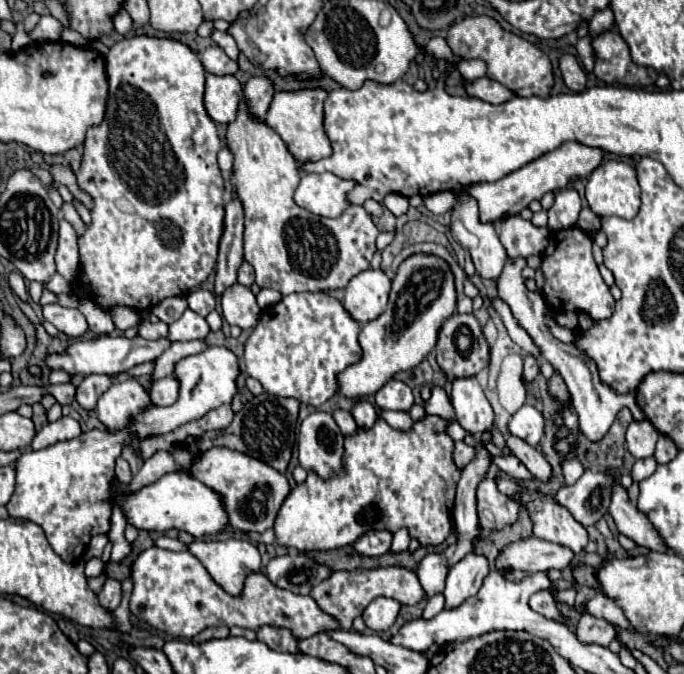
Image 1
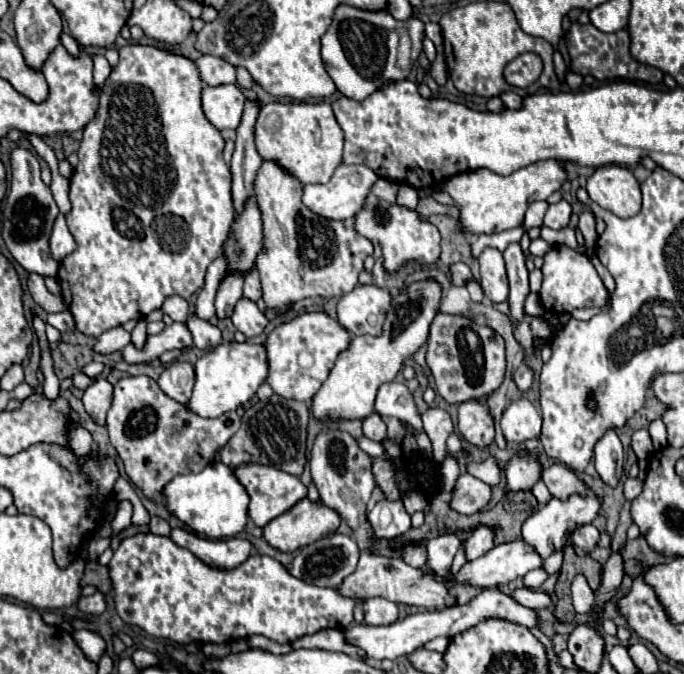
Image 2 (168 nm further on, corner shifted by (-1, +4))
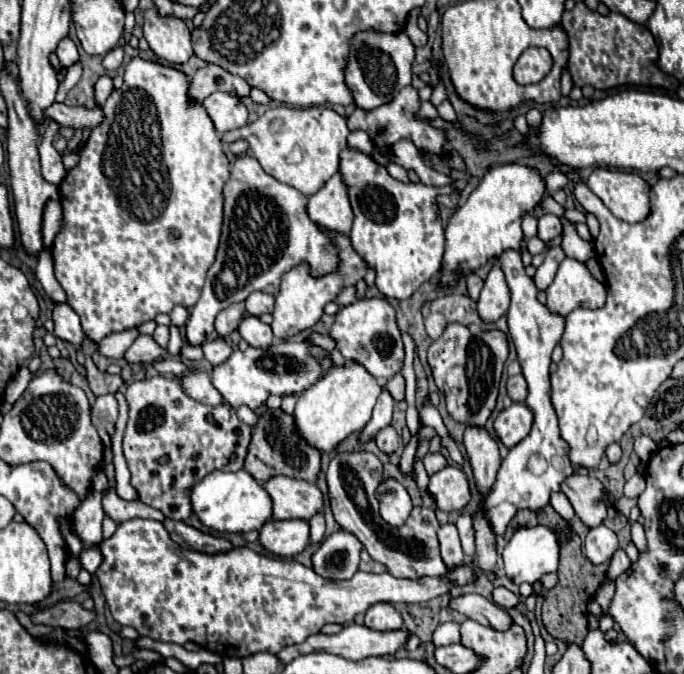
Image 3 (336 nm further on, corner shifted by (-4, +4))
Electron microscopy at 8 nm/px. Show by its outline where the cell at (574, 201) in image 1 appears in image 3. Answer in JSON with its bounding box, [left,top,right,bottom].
[539,213,561,243]

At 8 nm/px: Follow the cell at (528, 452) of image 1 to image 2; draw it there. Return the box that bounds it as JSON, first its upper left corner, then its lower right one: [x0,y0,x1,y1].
[542,463,590,501]

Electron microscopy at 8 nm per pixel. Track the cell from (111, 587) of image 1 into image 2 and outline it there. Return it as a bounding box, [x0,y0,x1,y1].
[78,591,106,617]

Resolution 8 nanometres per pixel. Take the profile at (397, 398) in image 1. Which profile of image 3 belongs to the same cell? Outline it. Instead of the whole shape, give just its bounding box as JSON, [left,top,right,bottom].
[363,389,395,439]

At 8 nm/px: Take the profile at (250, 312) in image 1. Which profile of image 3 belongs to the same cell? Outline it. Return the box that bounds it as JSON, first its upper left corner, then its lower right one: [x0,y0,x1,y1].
[239,317,273,347]

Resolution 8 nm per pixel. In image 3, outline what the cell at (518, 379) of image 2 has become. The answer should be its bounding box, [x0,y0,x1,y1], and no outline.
[507,375,527,401]

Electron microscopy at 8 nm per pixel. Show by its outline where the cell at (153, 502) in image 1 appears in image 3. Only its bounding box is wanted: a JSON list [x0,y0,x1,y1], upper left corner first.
[191,469,271,533]

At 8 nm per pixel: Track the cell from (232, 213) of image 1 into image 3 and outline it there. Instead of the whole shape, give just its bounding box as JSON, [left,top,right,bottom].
[215,301,245,337]

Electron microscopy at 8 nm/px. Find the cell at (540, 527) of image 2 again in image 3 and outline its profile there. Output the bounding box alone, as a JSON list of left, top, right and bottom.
[503,525,569,585]

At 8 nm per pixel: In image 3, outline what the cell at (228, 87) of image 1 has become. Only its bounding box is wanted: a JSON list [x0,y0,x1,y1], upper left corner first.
[203,93,247,133]

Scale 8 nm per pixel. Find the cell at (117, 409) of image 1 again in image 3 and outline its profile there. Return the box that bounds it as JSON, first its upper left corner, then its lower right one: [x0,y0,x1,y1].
[123,375,251,519]

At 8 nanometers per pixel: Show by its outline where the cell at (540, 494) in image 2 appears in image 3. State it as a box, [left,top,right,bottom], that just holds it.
[551,493,575,519]

